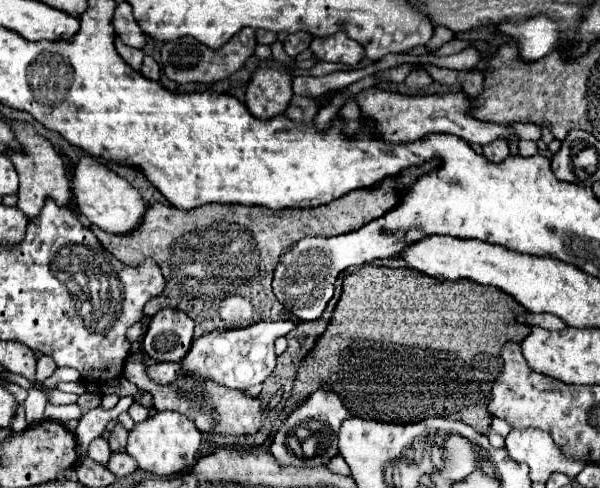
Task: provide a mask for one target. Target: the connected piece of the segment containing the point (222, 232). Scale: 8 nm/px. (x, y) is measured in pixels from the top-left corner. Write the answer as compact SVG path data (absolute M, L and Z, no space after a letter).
M386 180L378 188L352 190L346 196L316 208L284 208L268 210L264 206L238 204L206 204L192 210L178 210L168 204L152 204L140 226L128 234L108 234L90 226L94 236L120 262L132 266L144 258L154 258L166 278L166 290L146 304L146 316L154 316L162 308L186 312L194 324L194 338L208 330L226 330L228 324L218 320L218 304L230 292L250 296L256 306L260 300L260 318L288 320L288 310L272 292L272 274L280 256L306 236L338 236L362 228L374 218L386 214L400 196L398 180Z

